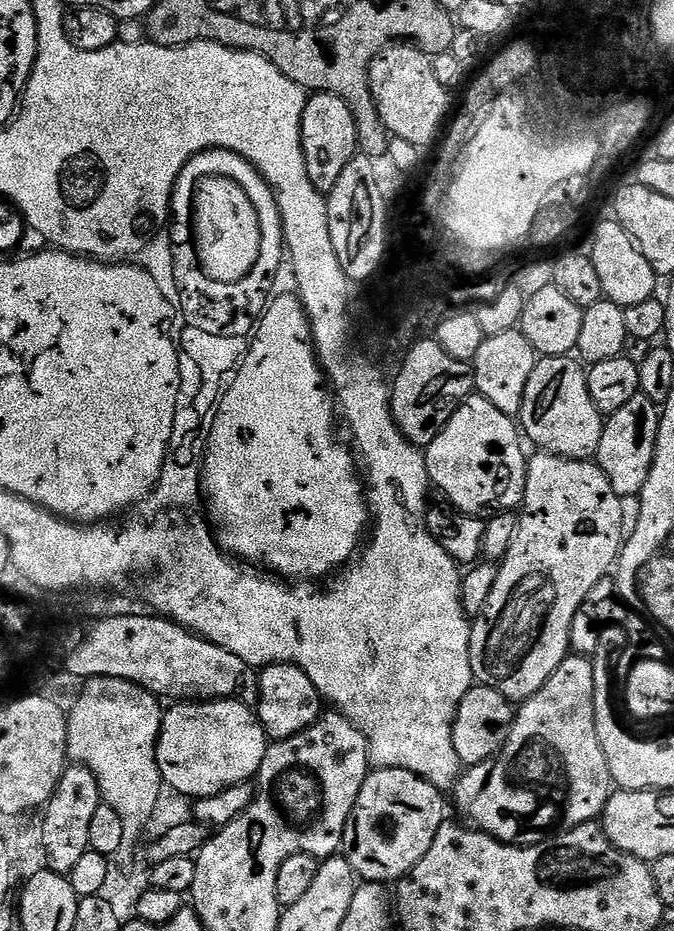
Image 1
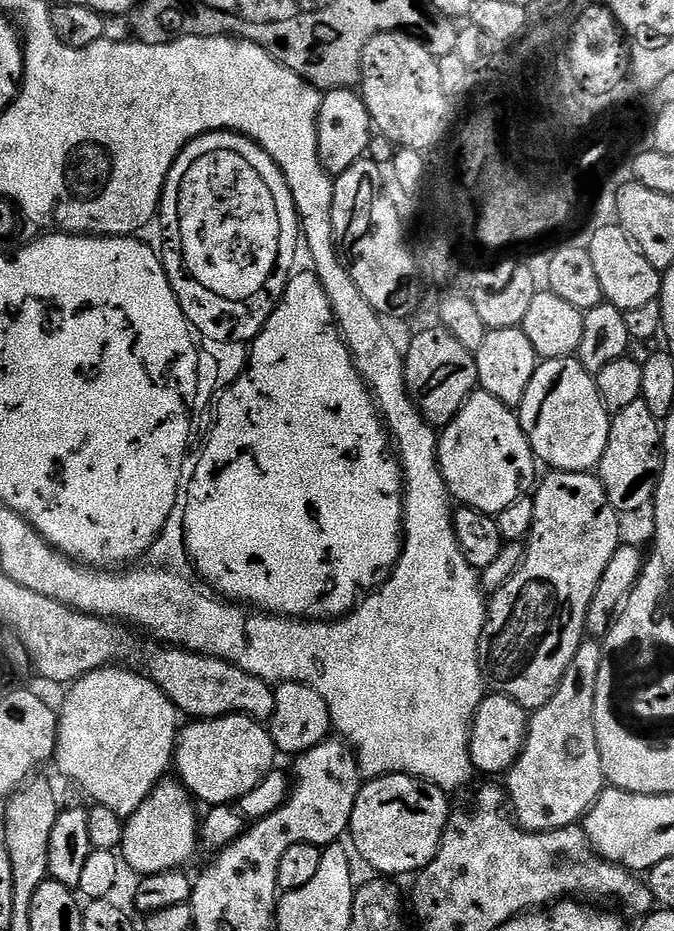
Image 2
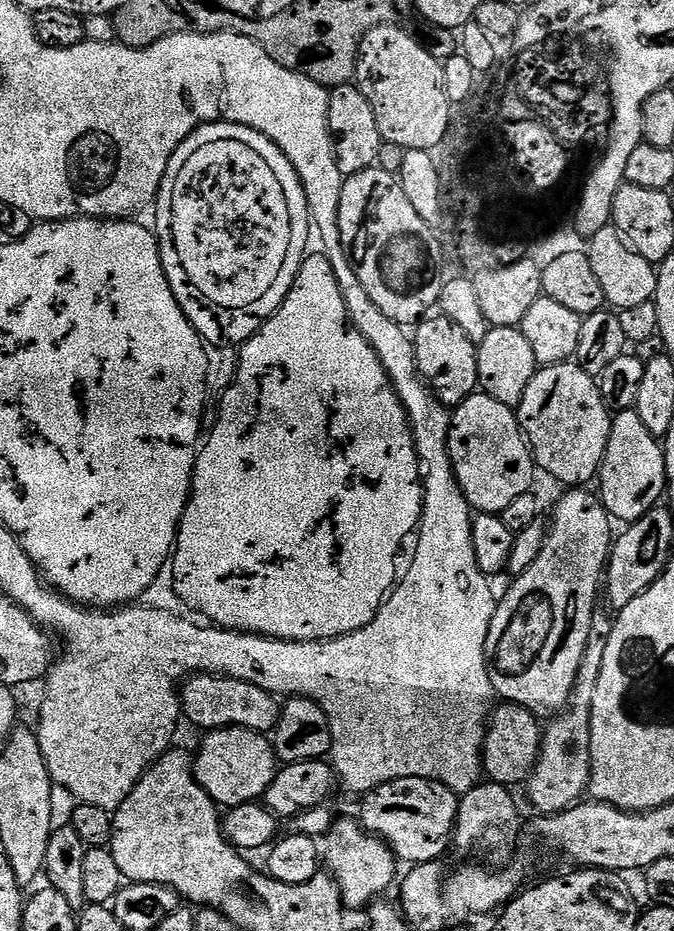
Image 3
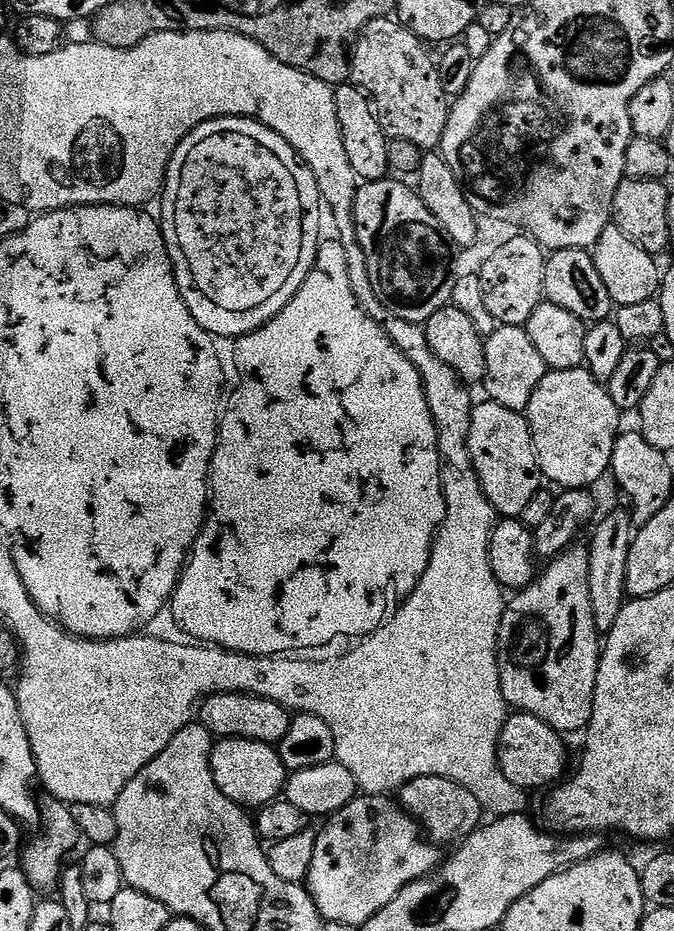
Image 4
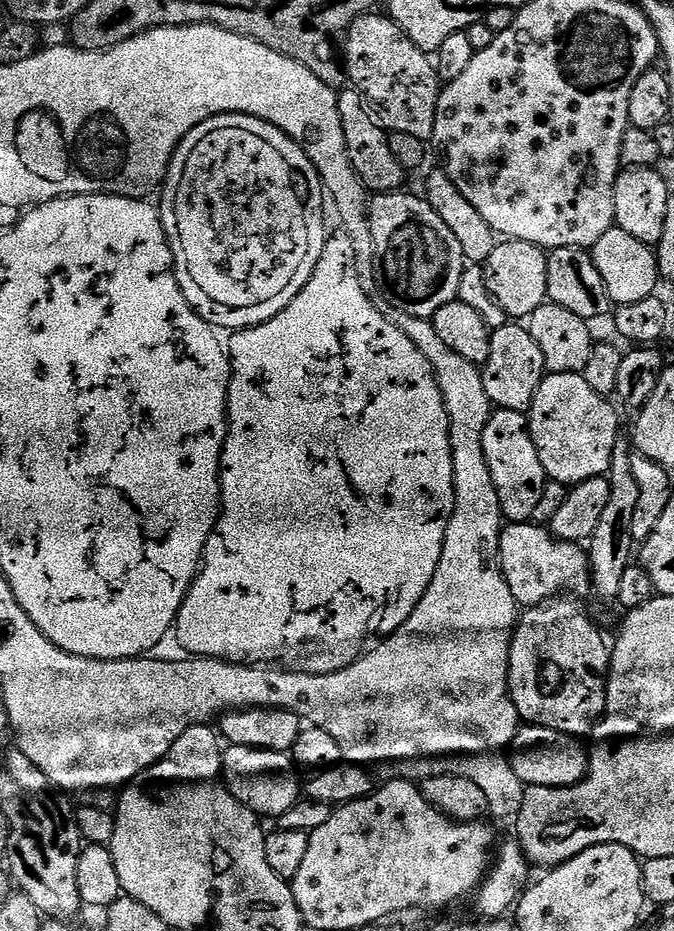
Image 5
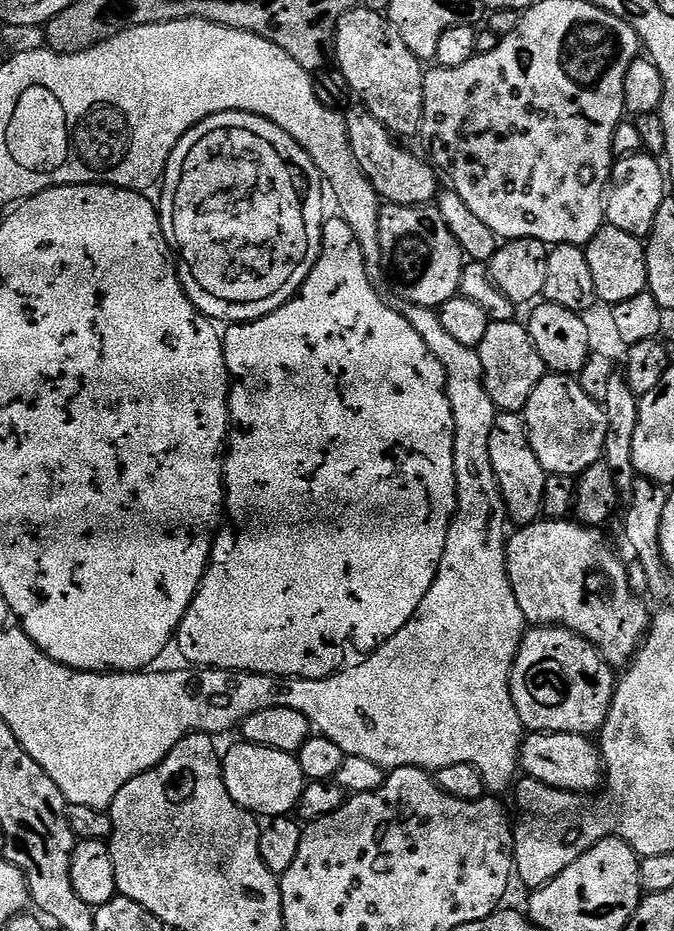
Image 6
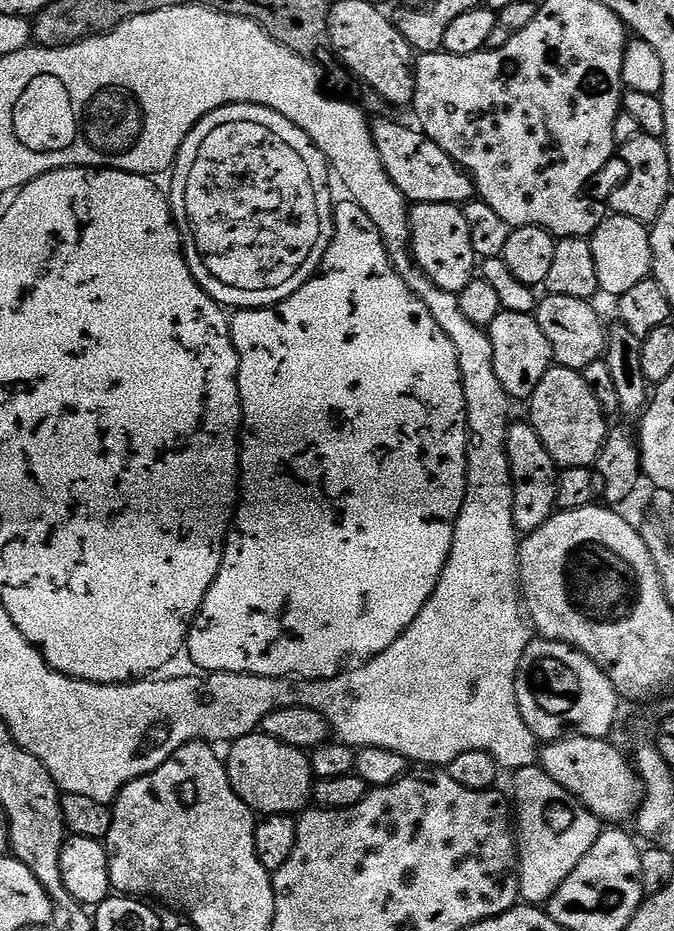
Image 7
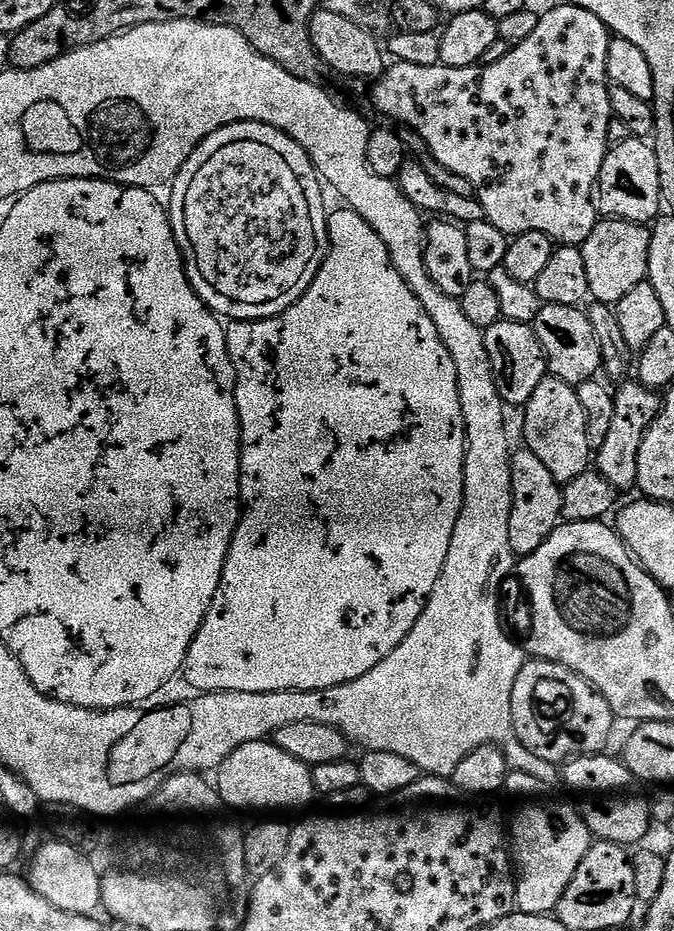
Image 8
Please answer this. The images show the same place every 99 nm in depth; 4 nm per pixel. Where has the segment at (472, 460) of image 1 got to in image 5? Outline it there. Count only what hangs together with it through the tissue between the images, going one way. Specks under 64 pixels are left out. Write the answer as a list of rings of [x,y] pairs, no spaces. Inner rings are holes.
[[[505,408],[493,411],[482,434],[482,450],[494,478],[494,490],[498,490],[503,519],[514,524],[531,521],[535,517],[532,515],[540,508],[546,477],[532,441],[532,433],[528,431],[527,415]]]

